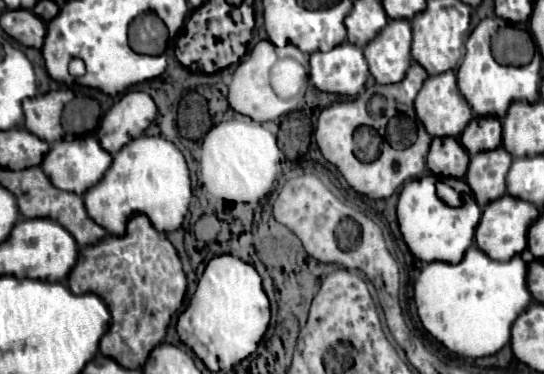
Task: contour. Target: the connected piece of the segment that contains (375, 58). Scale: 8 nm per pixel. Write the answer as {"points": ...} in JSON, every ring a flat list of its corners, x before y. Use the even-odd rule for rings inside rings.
{"points":[[388,20,378,38,364,48,364,58,370,66,370,74,378,84,396,84,404,78,410,66,410,22]]}

